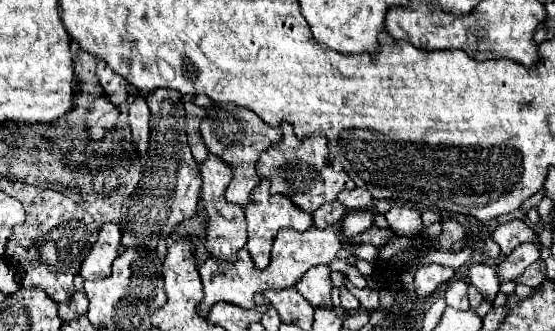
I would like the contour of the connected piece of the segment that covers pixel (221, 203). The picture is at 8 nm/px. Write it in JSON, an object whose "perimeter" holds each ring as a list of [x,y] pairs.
{"perimeter":[[[207,155],[207,159],[199,165],[201,173],[201,205],[207,213],[207,237],[205,237],[205,249],[227,261],[237,259],[237,251],[247,243],[247,227],[245,227],[245,215],[241,207],[235,207],[223,199],[223,191],[227,189],[227,183],[231,183],[231,167],[223,163],[221,159],[215,159],[215,155]]]}

